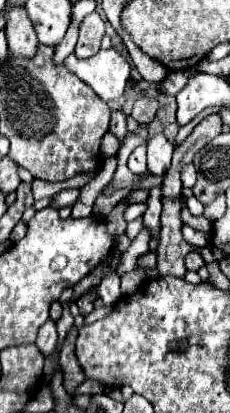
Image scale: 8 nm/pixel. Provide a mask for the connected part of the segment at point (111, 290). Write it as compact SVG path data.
M112 273L104 277L98 285L98 296L105 306L112 307L121 298L120 280L120 276L117 273Z

